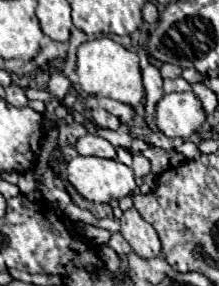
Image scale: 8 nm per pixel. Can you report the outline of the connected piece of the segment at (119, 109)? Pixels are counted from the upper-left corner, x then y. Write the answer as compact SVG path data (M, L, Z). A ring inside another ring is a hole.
M87 96L85 98L85 106L87 108L105 108L107 112L111 112L113 116L119 118L121 124L127 124L131 126L131 122L137 118L135 110L123 102L117 102L117 100L111 100L111 98L97 98L97 96Z

